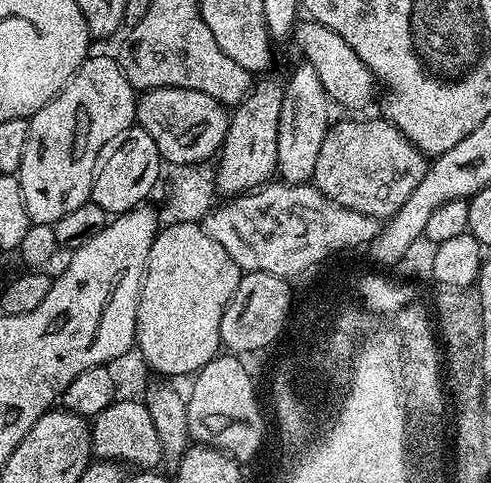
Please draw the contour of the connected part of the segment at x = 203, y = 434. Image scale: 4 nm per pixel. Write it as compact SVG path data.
M223 353L211 359L194 376L195 384L191 387L191 395L186 396L187 416L189 417L189 433L196 444L206 446L215 443L215 446L227 447L235 451L236 455L247 458L259 444L259 415L256 415L255 401L252 394L257 389L257 383L251 380L247 367L242 358L231 353Z

